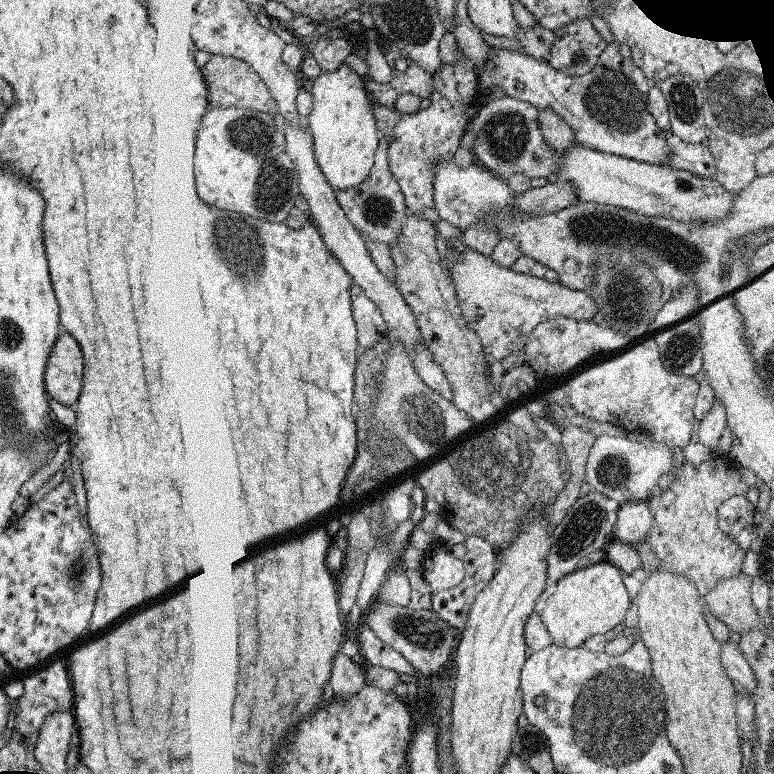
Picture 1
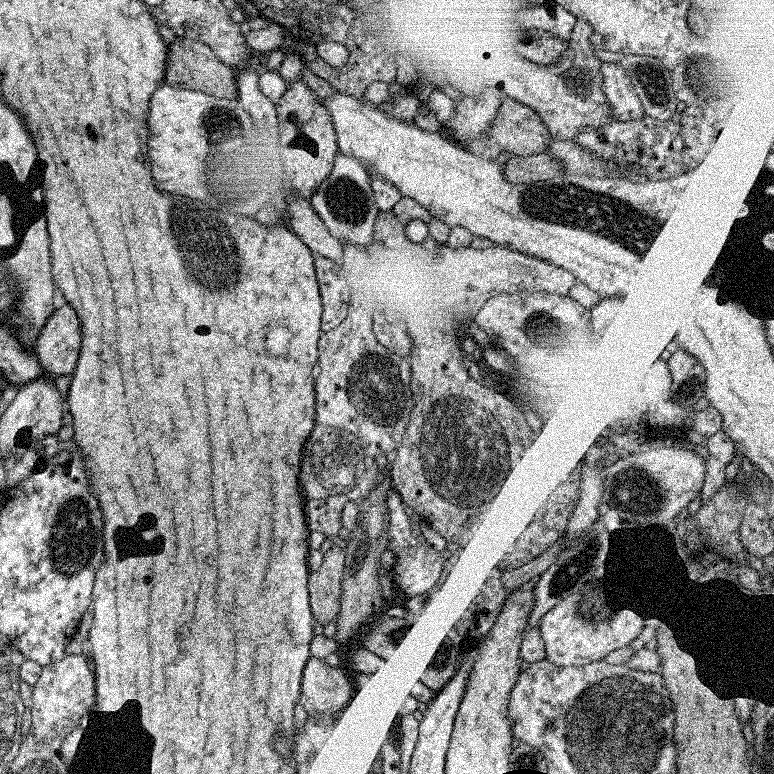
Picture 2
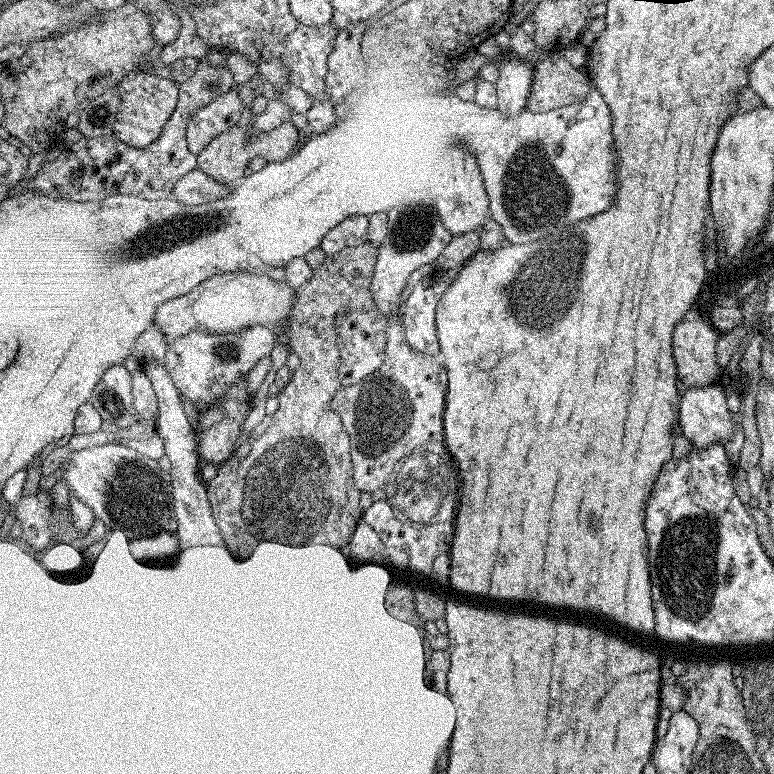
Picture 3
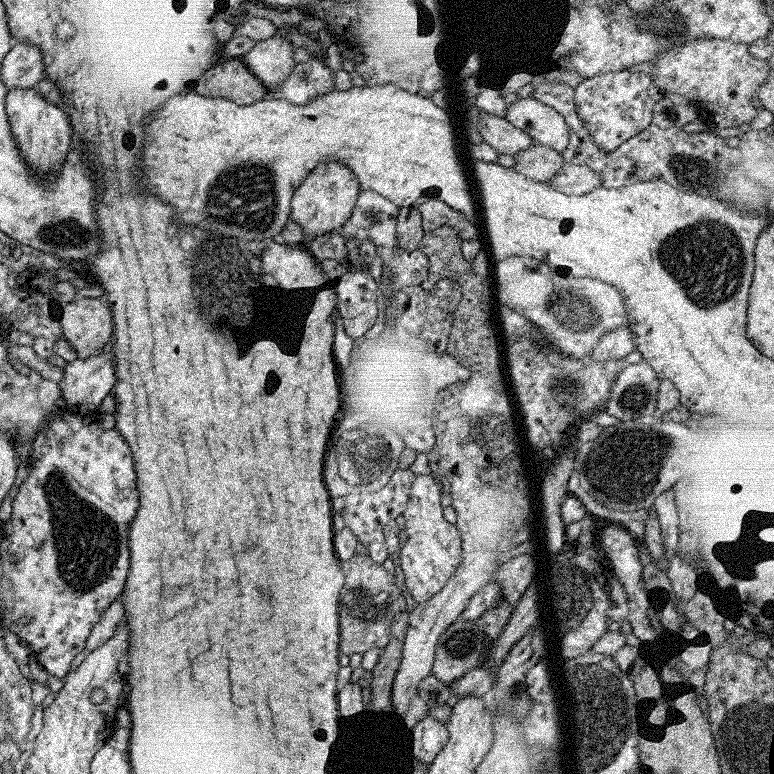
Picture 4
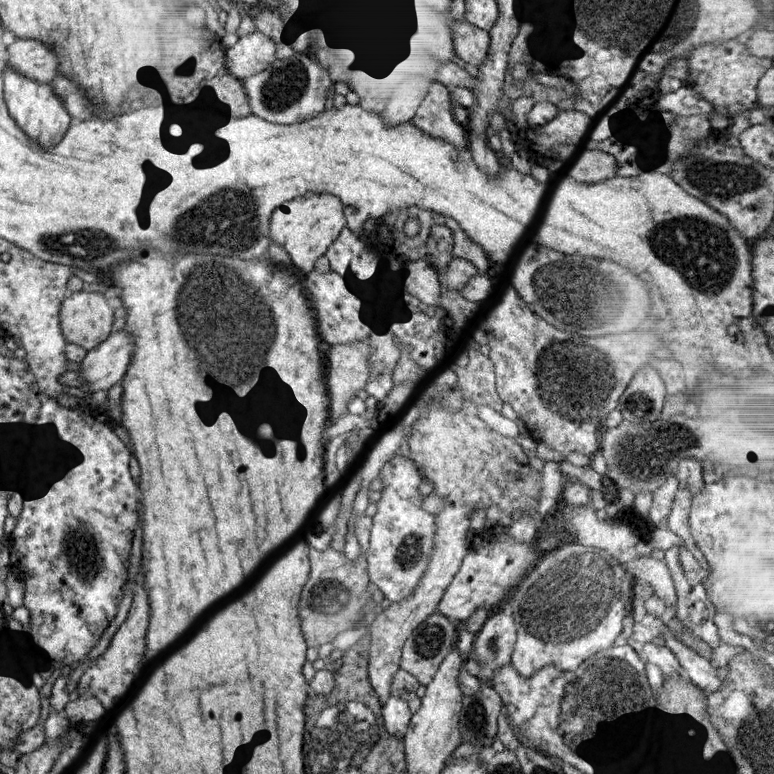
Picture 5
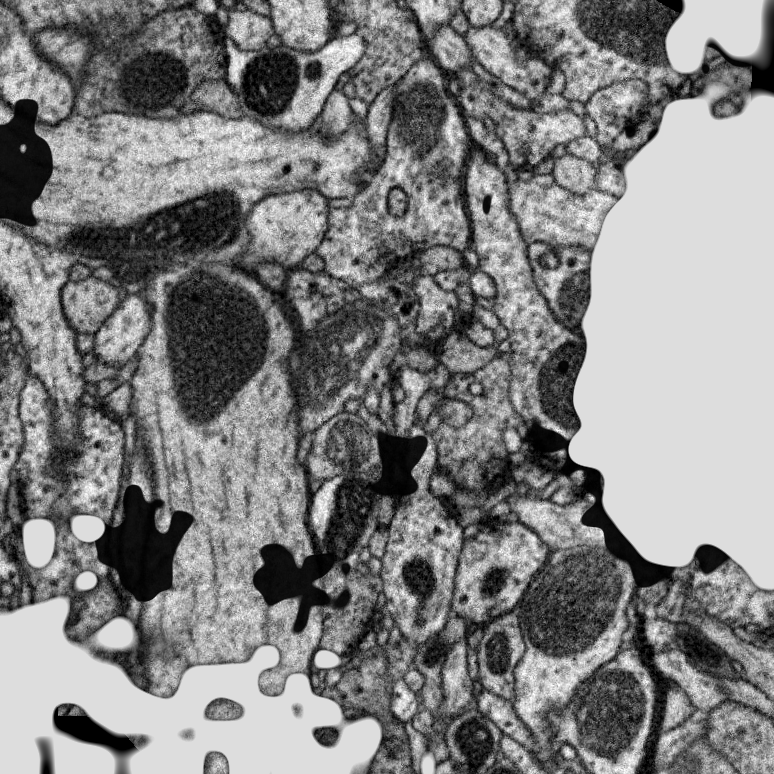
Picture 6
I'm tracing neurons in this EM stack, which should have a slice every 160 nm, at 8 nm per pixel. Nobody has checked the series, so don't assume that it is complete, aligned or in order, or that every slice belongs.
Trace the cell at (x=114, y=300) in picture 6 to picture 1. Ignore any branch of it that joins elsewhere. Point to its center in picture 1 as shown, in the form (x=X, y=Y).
(x=64, y=375)

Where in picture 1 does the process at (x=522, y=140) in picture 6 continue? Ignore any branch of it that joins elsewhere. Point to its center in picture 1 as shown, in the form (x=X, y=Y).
(x=610, y=110)

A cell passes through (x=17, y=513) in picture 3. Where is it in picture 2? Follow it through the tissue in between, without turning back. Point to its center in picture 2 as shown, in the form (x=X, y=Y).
(x=758, y=538)

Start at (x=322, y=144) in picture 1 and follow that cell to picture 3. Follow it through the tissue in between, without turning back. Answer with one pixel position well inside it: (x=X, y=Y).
(x=455, y=183)

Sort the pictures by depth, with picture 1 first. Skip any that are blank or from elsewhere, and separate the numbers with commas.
1, 2, 3, 4, 5, 6

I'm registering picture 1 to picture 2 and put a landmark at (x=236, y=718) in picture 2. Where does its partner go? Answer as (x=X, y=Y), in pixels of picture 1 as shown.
(x=270, y=721)

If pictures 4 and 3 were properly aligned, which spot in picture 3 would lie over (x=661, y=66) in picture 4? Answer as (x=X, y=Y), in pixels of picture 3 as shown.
(x=101, y=72)

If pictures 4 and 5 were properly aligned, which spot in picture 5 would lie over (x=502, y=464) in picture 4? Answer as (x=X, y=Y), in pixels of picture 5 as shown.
(x=471, y=462)

